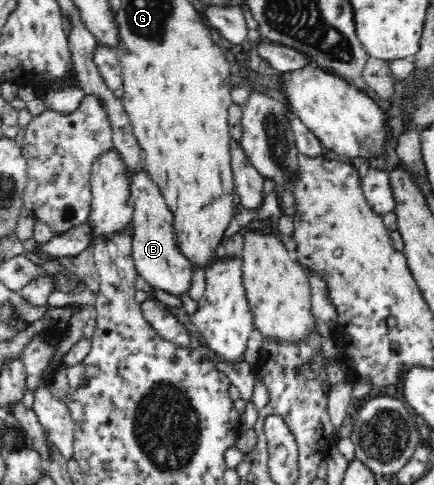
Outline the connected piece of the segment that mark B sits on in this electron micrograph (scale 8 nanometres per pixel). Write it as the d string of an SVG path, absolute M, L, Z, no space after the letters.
M129 171L131 179L132 203L134 214L133 225L133 260L135 268L151 286L162 290L170 296L189 294L193 282L193 261L181 251L181 241L177 239L175 230L175 216L169 209L164 195L158 185L155 185L146 171Z

